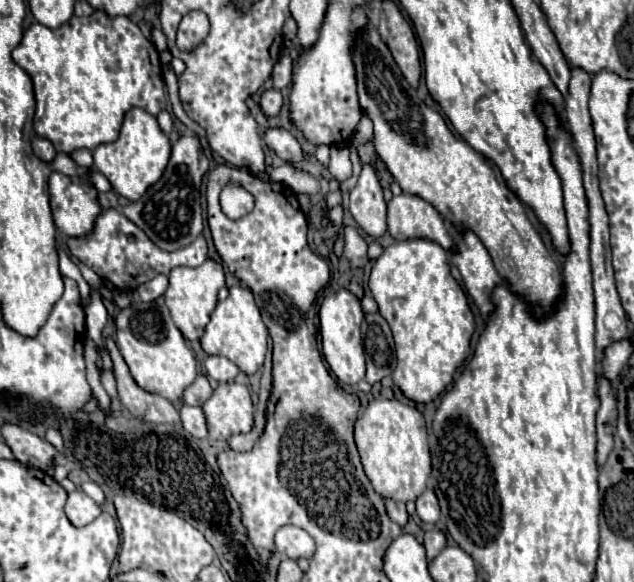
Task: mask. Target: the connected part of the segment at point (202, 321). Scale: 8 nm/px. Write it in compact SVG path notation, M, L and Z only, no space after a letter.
M206 259L200 267L176 267L168 275L170 283L164 293L166 307L170 309L170 315L176 323L176 327L182 331L182 335L188 341L198 341L206 329L206 323L210 321L210 313L214 311L218 303L218 291L226 285L224 283L224 269L218 261Z

